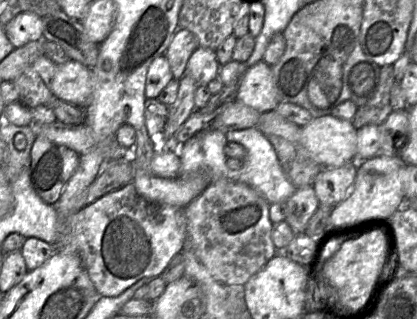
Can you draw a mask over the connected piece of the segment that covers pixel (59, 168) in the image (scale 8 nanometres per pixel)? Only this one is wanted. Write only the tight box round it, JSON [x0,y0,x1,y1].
[30,136,80,205]

